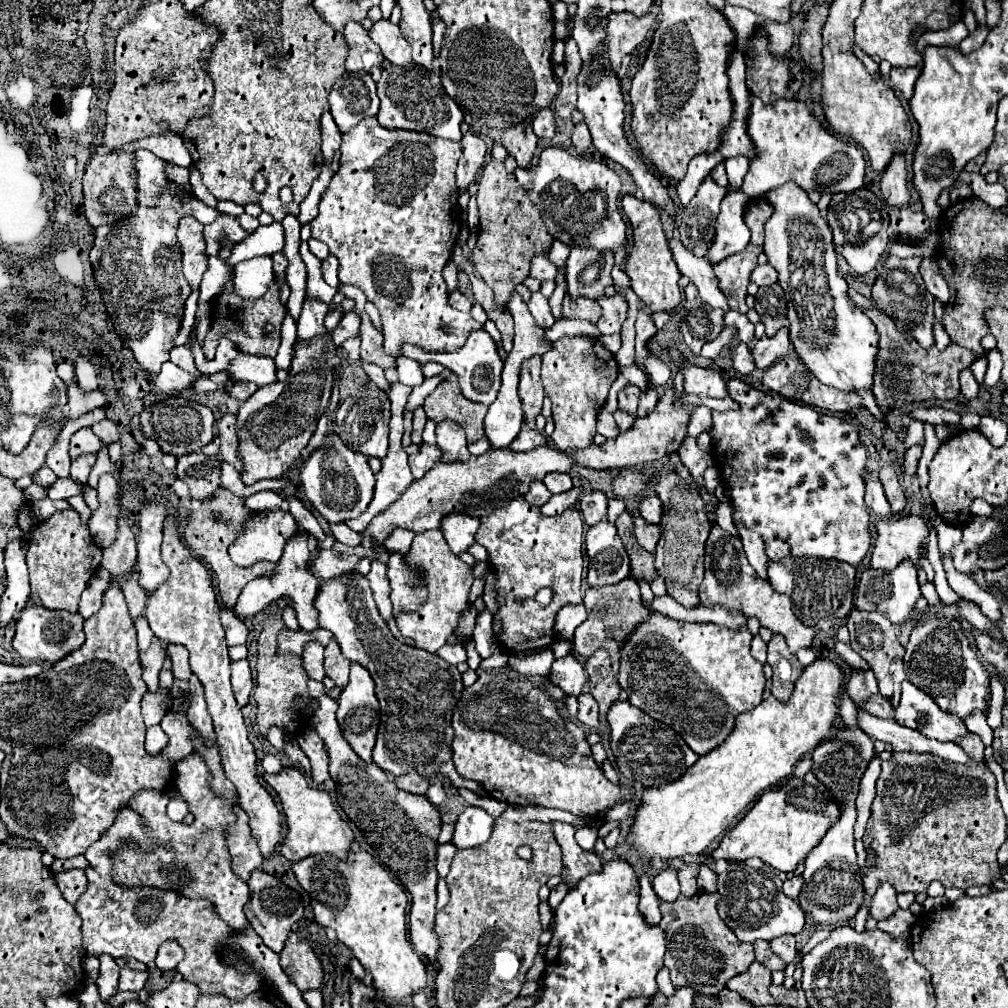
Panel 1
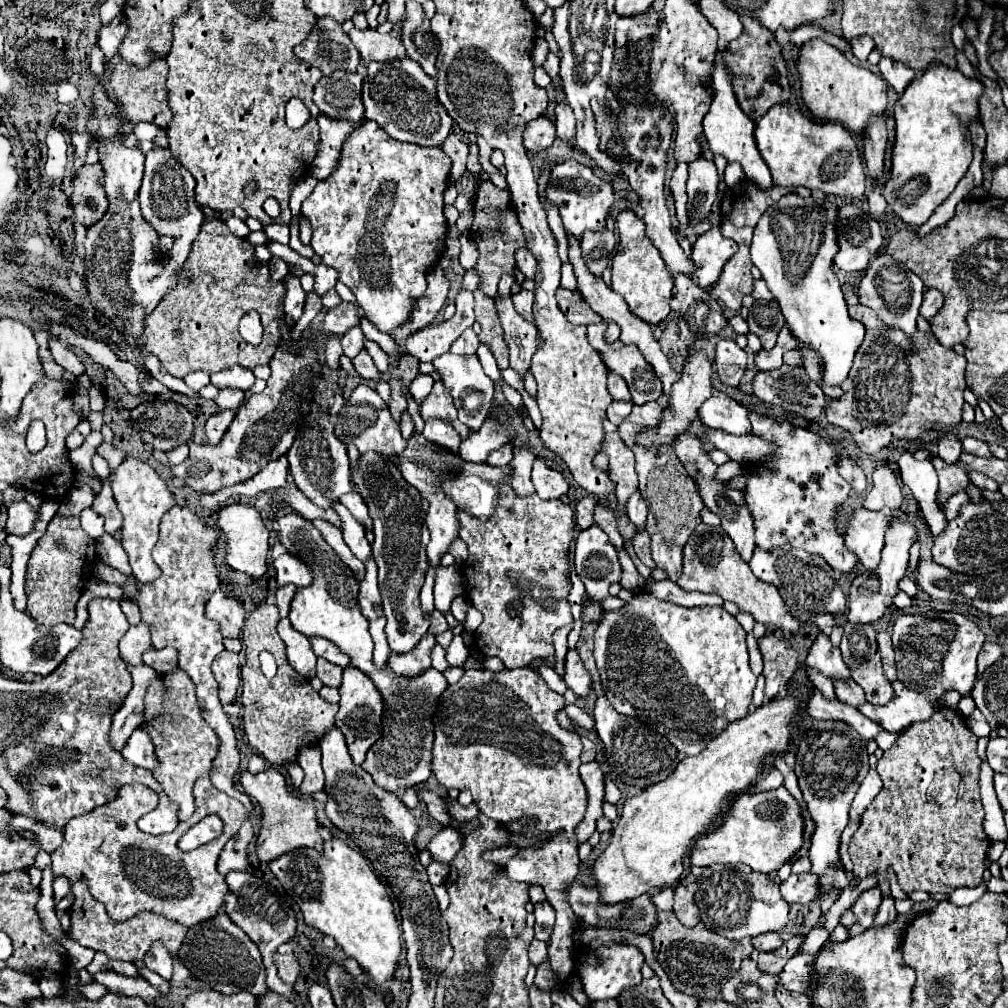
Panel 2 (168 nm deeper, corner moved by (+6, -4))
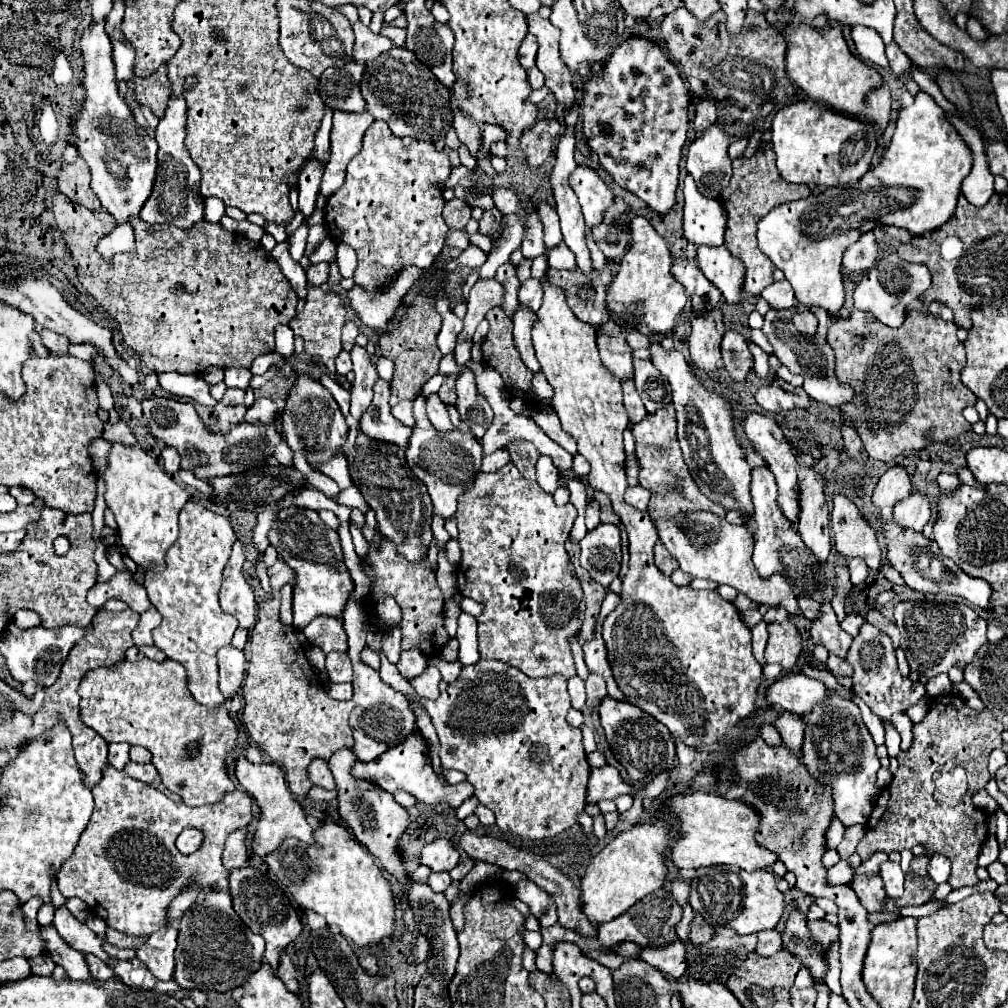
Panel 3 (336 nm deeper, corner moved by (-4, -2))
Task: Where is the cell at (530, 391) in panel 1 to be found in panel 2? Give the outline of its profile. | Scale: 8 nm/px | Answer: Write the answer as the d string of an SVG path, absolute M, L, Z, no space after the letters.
M497 295L495 307L497 307L501 327L505 331L505 345L509 349L509 363L515 371L521 373L521 377L525 377L525 371L529 369L529 363L533 357L533 351L537 349L537 345L535 345L537 329L533 327L533 323L521 319L521 315L517 315L511 299L503 299Z

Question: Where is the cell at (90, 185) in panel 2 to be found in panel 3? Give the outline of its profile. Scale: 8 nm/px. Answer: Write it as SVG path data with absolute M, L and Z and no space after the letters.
M81 157L71 165L63 165L59 173L59 191L67 195L71 201L75 201L77 205L83 205L87 209L101 209L99 199L89 187L91 183L89 173L91 171L87 169L87 163Z

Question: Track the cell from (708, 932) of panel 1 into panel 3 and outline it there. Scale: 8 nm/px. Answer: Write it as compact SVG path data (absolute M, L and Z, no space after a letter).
M717 927L715 937L707 945L693 945L685 941L687 973L695 981L727 983L737 965L745 961L747 953L757 945L757 935L737 935L729 927Z

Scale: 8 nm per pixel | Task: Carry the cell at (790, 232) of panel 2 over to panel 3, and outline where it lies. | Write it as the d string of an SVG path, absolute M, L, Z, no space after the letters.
M919 91L915 95L915 103L899 111L895 135L877 167L871 167L863 175L863 179L857 181L857 185L827 189L819 195L809 195L807 199L799 199L771 209L759 221L757 229L759 249L763 251L763 255L771 259L771 263L775 263L785 273L785 279L791 283L799 305L823 307L831 319L837 319L835 311L839 311L845 303L841 257L847 251L847 247L853 245L865 231L865 227L855 229L855 225L867 225L869 221L873 221L883 225L905 227L913 235L931 233L939 229L953 215L957 197L961 193L961 181L971 173L971 167L973 167L971 149L963 141L959 131L953 127L953 123L947 119L945 109L941 109L929 93Z

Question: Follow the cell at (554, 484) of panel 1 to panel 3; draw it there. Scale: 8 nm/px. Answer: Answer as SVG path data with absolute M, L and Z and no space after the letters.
M541 455L535 467L537 467L537 483L541 485L541 489L547 493L555 493L561 487L561 473L553 465L551 457Z

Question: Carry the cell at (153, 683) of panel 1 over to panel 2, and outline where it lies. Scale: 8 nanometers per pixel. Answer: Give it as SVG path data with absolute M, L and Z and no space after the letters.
M143 621L129 627L129 631L119 641L119 651L121 651L123 661L131 665L141 665L141 655L149 649L151 649L149 629Z

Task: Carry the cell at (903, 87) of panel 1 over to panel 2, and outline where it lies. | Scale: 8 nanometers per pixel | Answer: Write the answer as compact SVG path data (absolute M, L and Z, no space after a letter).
M881 57L881 61L877 63L877 71L881 73L881 77L901 95L905 91L905 87L913 81L915 71L911 67L907 67L905 63L893 61L889 57Z

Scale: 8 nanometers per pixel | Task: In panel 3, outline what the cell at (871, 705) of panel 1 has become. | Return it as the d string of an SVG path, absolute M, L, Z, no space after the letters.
M829 655L829 661L827 661L827 665L829 665L829 671L833 673L833 675L841 675L841 677L851 677L851 665L847 665L847 661L843 659L839 659L839 657L835 657L835 655Z

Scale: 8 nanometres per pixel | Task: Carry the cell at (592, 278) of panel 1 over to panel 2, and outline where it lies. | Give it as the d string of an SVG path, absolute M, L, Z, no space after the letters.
M609 229L585 231L581 237L581 249L587 267L593 271L593 275L601 277L601 271L609 267L611 257L615 253L615 235Z

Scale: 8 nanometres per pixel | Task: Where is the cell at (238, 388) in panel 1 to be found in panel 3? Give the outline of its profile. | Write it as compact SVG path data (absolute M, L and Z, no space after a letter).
M227 389L221 403L223 405L243 405L245 399L245 391L243 389Z

